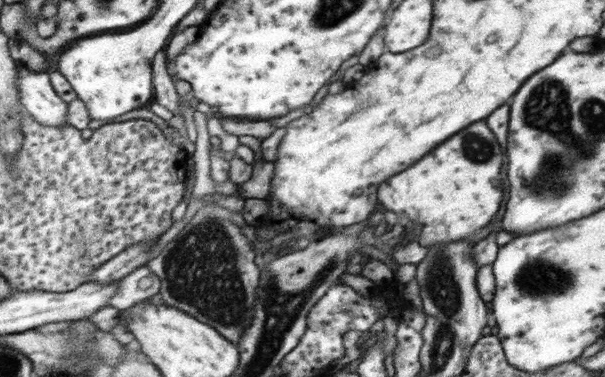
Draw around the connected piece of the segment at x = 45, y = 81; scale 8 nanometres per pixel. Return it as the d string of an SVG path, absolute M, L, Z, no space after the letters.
M28 72L17 80L21 104L35 119L48 126L69 124L69 103L57 94L50 74Z

